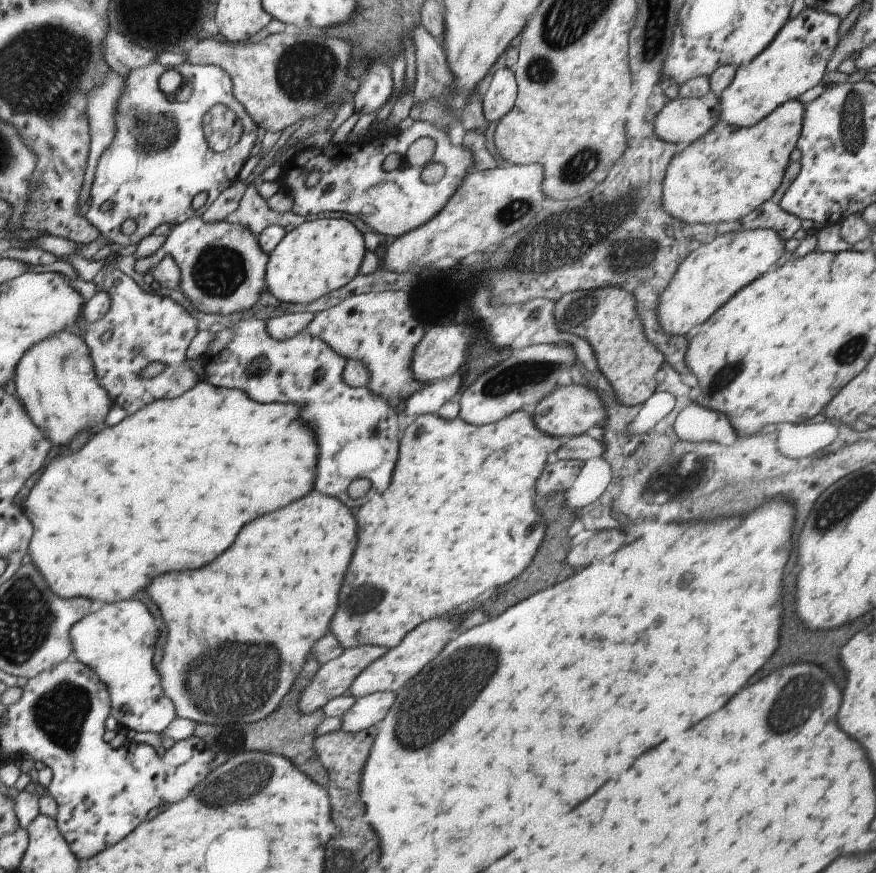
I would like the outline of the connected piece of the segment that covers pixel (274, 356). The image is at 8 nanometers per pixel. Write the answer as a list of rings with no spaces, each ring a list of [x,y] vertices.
[[[243,318],[230,328],[217,332],[208,350],[201,356],[201,360],[204,363],[205,380],[212,386],[242,390],[256,402],[288,402],[302,406],[300,420],[314,432],[314,438],[318,442],[318,466],[314,482],[316,492],[336,496],[348,508],[352,508],[362,506],[364,502],[368,502],[368,498],[372,498],[366,496],[364,500],[352,500],[350,496],[346,496],[352,480],[358,478],[370,480],[372,492],[384,492],[388,488],[399,455],[398,414],[401,407],[382,396],[372,394],[368,387],[348,386],[342,378],[347,358],[336,354],[323,340],[314,338],[304,330],[290,340],[279,341],[268,334],[265,320]]]

